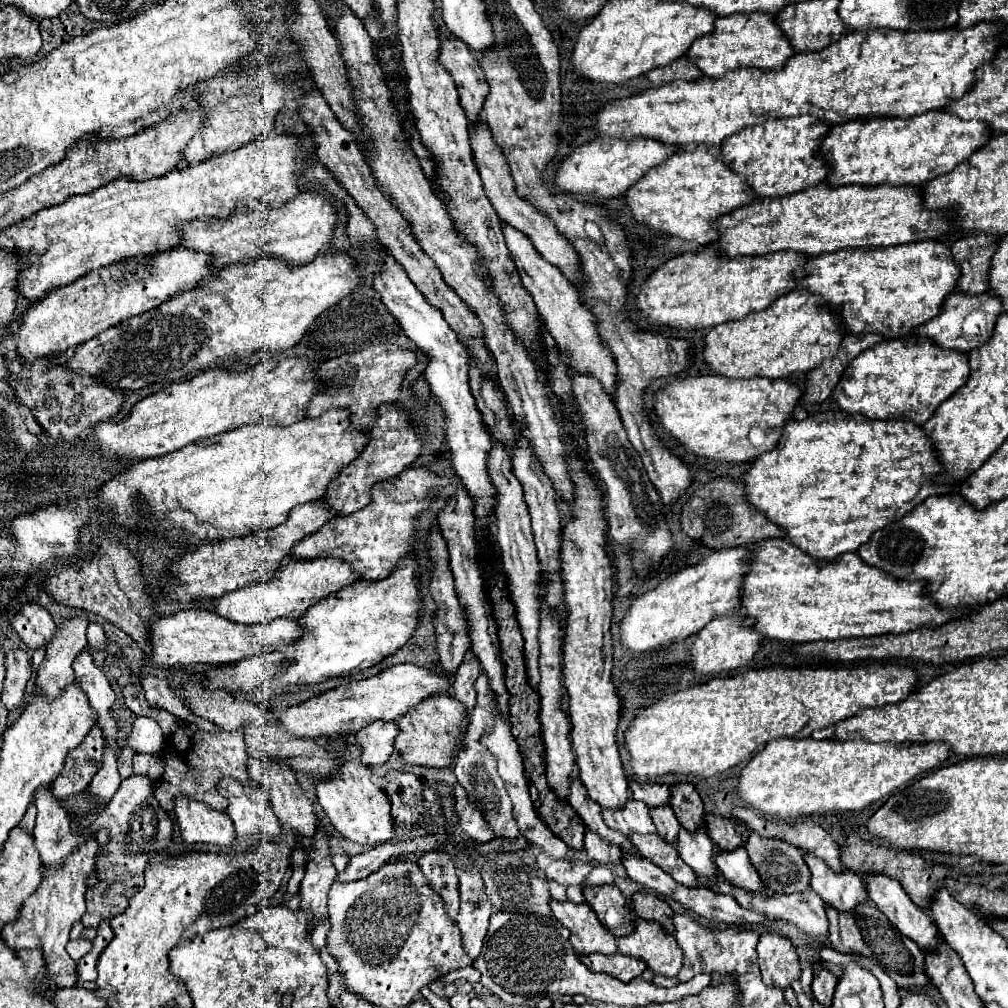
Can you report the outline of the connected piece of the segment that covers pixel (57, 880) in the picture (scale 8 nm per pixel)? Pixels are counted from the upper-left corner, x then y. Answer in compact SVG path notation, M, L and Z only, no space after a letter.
M89 841L83 847L77 847L69 857L67 863L59 871L45 871L43 881L35 895L27 897L21 915L15 923L7 925L1 931L1 937L7 947L11 949L31 949L41 947L47 975L51 977L51 983L57 989L73 987L77 983L75 975L75 961L67 953L69 943L69 931L71 927L83 917L85 913L85 891L87 891L87 879L95 871L95 853L97 853L97 841Z

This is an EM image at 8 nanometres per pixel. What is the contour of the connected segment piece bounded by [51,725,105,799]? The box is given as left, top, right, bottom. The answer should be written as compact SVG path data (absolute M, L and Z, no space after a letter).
M93 725L83 743L69 751L63 771L57 775L55 783L51 783L51 791L57 799L67 799L87 789L93 775L103 765L103 747L103 735L99 727Z

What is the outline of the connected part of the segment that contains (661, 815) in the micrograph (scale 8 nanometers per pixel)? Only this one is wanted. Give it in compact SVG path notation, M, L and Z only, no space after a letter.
M669 805L667 807L657 807L655 811L649 811L649 815L651 815L651 819L653 819L655 827L657 827L659 837L663 837L667 843L675 845L681 825L679 825L675 813L671 811L671 807Z

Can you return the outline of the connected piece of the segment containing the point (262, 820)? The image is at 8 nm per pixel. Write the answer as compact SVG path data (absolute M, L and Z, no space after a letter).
M221 779L219 791L221 791L223 797L229 799L227 815L235 823L235 831L237 831L239 841L243 841L248 846L256 847L263 841L277 839L281 835L281 823L277 819L277 815L273 813L273 807L271 807L271 801L269 801L269 795L267 795L265 789L245 787L245 785L241 785L239 781L233 781L233 779Z

